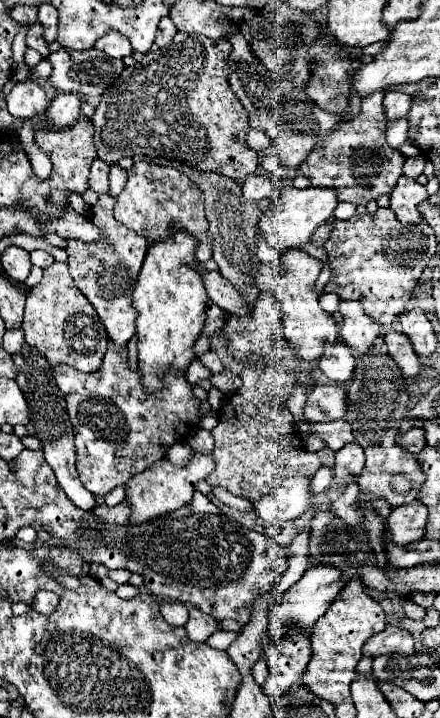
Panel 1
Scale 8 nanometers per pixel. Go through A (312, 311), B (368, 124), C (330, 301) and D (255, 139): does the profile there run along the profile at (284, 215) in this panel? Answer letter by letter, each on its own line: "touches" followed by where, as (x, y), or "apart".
A: touches (291, 249)
B: touches (328, 187)
C: apart
D: apart

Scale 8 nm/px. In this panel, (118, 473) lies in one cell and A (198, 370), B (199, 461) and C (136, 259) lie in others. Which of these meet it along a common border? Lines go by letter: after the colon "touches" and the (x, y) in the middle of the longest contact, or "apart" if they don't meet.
A: touches (186, 380)
B: touches (144, 470)
C: touches (117, 344)

